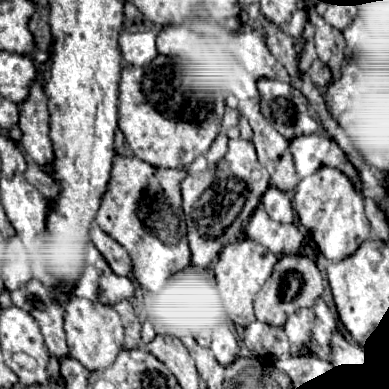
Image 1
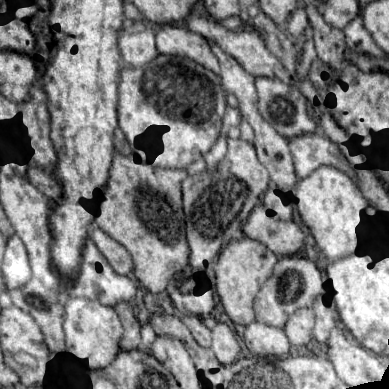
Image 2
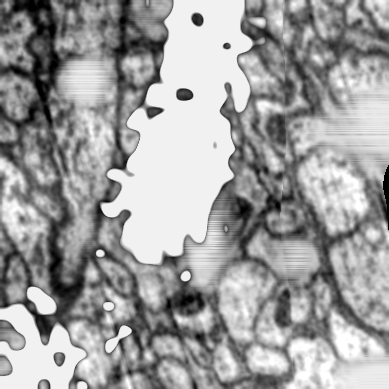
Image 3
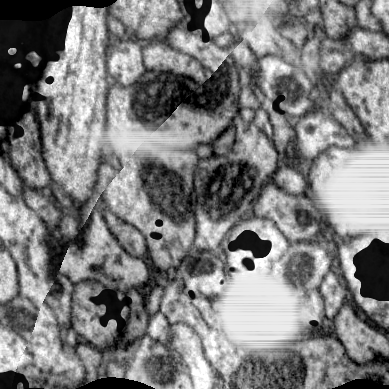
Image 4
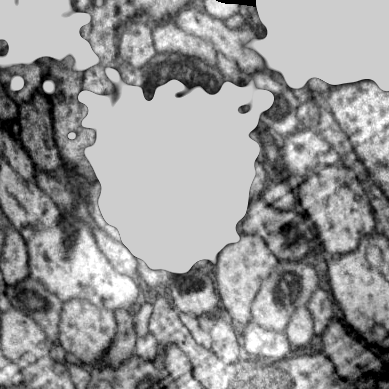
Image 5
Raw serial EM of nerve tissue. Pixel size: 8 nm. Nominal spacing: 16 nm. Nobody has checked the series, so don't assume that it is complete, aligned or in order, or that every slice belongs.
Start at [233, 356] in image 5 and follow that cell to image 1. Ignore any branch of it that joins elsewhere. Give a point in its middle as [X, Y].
[225, 346]

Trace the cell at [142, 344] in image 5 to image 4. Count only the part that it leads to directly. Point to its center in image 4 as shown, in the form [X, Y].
[158, 327]

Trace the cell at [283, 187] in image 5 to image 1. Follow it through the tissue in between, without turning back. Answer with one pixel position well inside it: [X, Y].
[276, 203]

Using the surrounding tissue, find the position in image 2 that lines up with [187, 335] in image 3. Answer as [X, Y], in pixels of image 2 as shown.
[186, 315]

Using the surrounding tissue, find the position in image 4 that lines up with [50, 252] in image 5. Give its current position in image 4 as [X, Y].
[39, 270]

